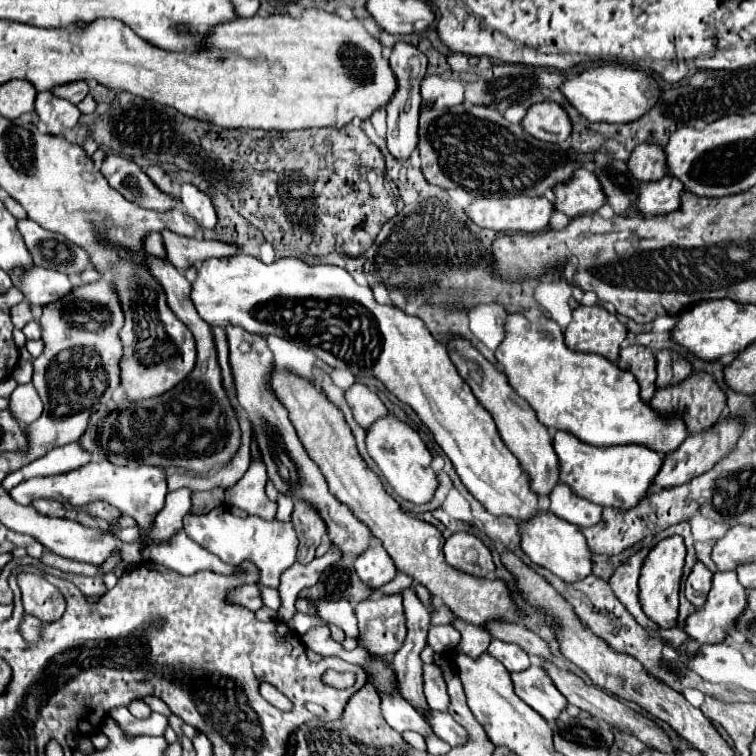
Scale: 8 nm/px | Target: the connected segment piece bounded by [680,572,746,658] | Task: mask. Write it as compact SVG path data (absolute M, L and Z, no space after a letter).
M716 572L714 578L712 578L712 590L708 594L708 600L706 600L704 608L700 608L692 616L688 616L686 634L690 636L690 644L680 648L682 656L688 658L688 656L696 654L702 644L722 642L724 636L726 636L724 630L734 626L734 620L738 618L738 614L742 614L742 608L746 608L746 588L738 582L736 572Z

